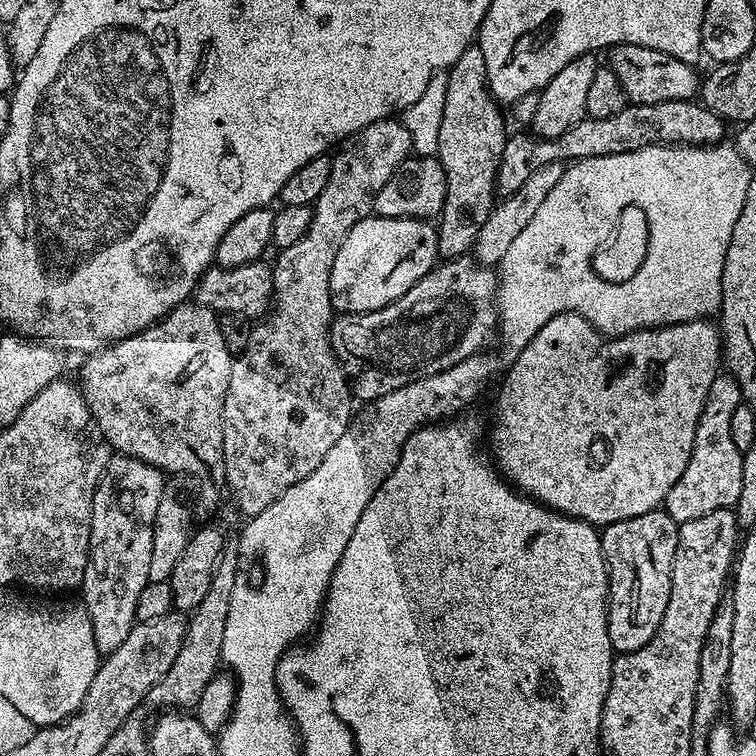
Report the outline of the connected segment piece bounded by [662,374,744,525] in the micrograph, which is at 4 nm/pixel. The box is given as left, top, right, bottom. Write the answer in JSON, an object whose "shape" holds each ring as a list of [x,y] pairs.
{"shape":[[[727,374],[716,376],[700,415],[698,430],[694,434],[694,450],[690,454],[690,462],[686,470],[682,470],[682,478],[674,482],[674,490],[670,490],[662,505],[663,511],[668,512],[676,524],[682,525],[693,518],[702,518],[713,510],[735,509],[742,494],[744,454],[738,450],[738,446],[734,446],[730,422],[740,403],[742,397],[735,378]]]}

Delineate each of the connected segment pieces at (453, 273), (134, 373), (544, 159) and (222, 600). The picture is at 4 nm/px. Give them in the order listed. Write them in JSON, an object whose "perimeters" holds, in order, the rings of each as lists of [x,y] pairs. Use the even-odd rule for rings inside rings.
{"perimeters":[[[[471,255],[457,256],[455,258],[445,259],[443,262],[437,263],[435,268],[431,268],[429,272],[419,280],[410,290],[406,290],[406,294],[402,294],[402,298],[398,298],[394,302],[390,302],[386,307],[379,308],[373,312],[353,312],[351,314],[340,314],[332,321],[332,348],[336,351],[336,356],[340,360],[340,365],[344,368],[344,375],[350,381],[353,397],[357,401],[365,400],[371,402],[382,398],[386,394],[390,394],[394,390],[402,390],[410,382],[415,380],[427,380],[430,374],[438,374],[439,372],[451,372],[454,366],[458,366],[466,358],[477,355],[481,351],[480,348],[488,339],[493,339],[494,333],[498,328],[498,313],[496,310],[496,285],[498,276],[489,265],[480,263],[479,260]]],[[[185,302],[173,312],[168,313],[146,330],[134,334],[130,338],[120,340],[116,344],[110,344],[100,352],[93,352],[88,360],[80,368],[80,376],[84,382],[79,383],[79,389],[84,394],[84,400],[92,410],[92,417],[96,420],[98,430],[102,430],[104,440],[113,453],[122,456],[133,456],[150,466],[160,469],[165,474],[173,472],[176,476],[189,476],[200,483],[200,504],[206,511],[212,512],[220,504],[220,495],[226,492],[224,483],[224,427],[222,426],[222,410],[226,402],[226,390],[230,386],[230,370],[233,357],[230,350],[226,350],[226,342],[222,338],[220,329],[220,316],[212,312],[206,306],[195,302]]],[[[671,100],[657,104],[628,105],[614,118],[594,118],[588,116],[578,126],[570,126],[566,134],[558,134],[558,138],[542,140],[535,134],[528,136],[509,135],[506,146],[502,150],[502,162],[496,171],[496,191],[501,197],[514,194],[538,166],[546,166],[549,162],[579,162],[586,158],[602,158],[603,156],[626,156],[634,150],[642,150],[646,146],[663,146],[666,144],[699,144],[715,146],[725,139],[726,122],[718,114],[714,114],[703,102],[691,100]]],[[[232,550],[225,551],[214,570],[214,582],[210,582],[206,598],[202,598],[202,602],[198,602],[198,606],[187,617],[182,650],[178,650],[174,666],[166,672],[166,678],[162,678],[148,691],[146,700],[149,705],[157,704],[160,710],[195,709],[206,686],[215,678],[222,664],[220,655],[222,638],[226,631],[226,614],[230,614],[232,595],[238,587],[236,571],[239,568],[240,564]]]]}

